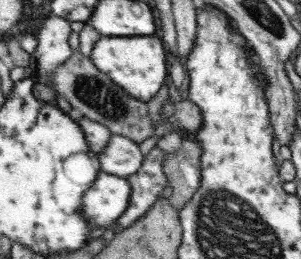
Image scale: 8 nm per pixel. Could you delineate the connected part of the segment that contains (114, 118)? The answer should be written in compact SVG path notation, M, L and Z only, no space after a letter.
M78 50L55 72L54 86L72 106L74 116L85 116L107 126L113 135L127 136L138 143L152 136L152 118L148 114L148 104L137 97L130 96L124 88L115 84L108 74L102 72L91 59Z

